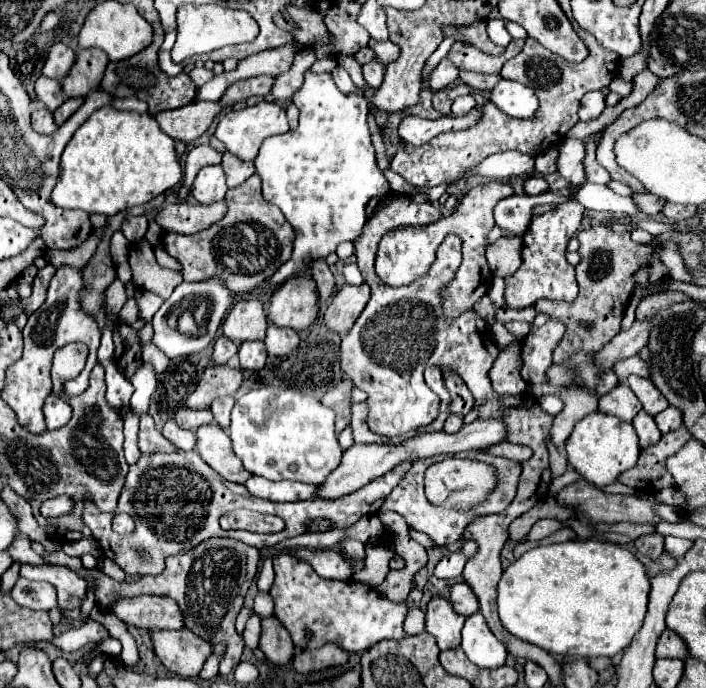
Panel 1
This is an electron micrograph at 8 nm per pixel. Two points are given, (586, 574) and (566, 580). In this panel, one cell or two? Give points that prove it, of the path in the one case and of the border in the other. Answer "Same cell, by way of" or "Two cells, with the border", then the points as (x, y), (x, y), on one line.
Same cell, by way of (579, 580)

